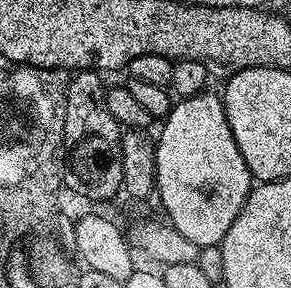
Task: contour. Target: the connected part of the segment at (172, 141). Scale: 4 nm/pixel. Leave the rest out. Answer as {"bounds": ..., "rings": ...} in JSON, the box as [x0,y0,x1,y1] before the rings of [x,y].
{"bounds":[155,90,254,249],"rings":[[[205,90],[199,96],[190,96],[181,99],[179,102],[173,103],[171,112],[163,117],[162,124],[164,129],[160,132],[160,140],[155,141],[156,145],[156,192],[160,200],[164,203],[164,212],[169,216],[167,219],[173,228],[182,233],[191,243],[197,245],[199,249],[204,247],[214,247],[220,245],[224,241],[224,235],[230,230],[230,226],[234,226],[234,222],[240,217],[240,212],[244,209],[244,204],[248,200],[249,194],[254,187],[254,177],[250,174],[250,170],[246,166],[246,162],[242,158],[242,154],[238,150],[238,142],[234,142],[234,134],[230,130],[230,122],[226,122],[226,114],[224,113],[224,101],[219,95],[216,96],[212,90]]]}

